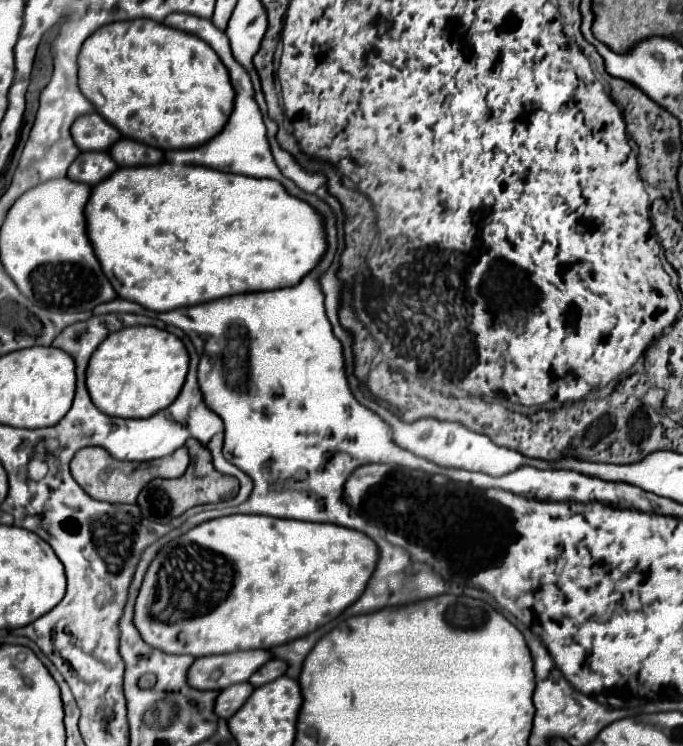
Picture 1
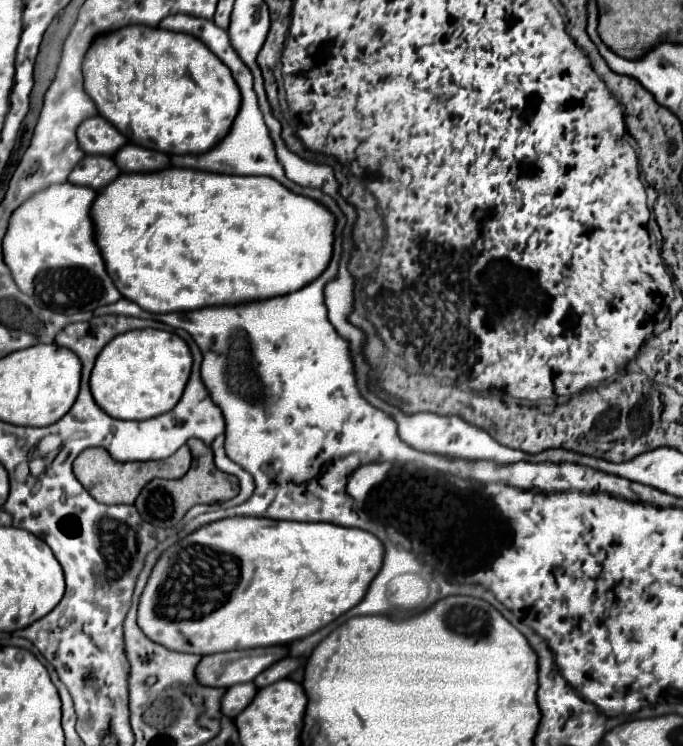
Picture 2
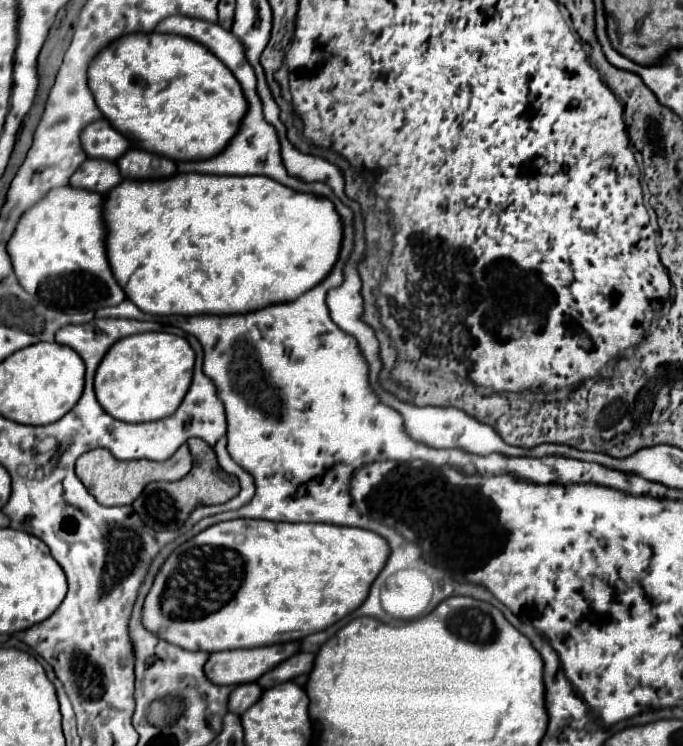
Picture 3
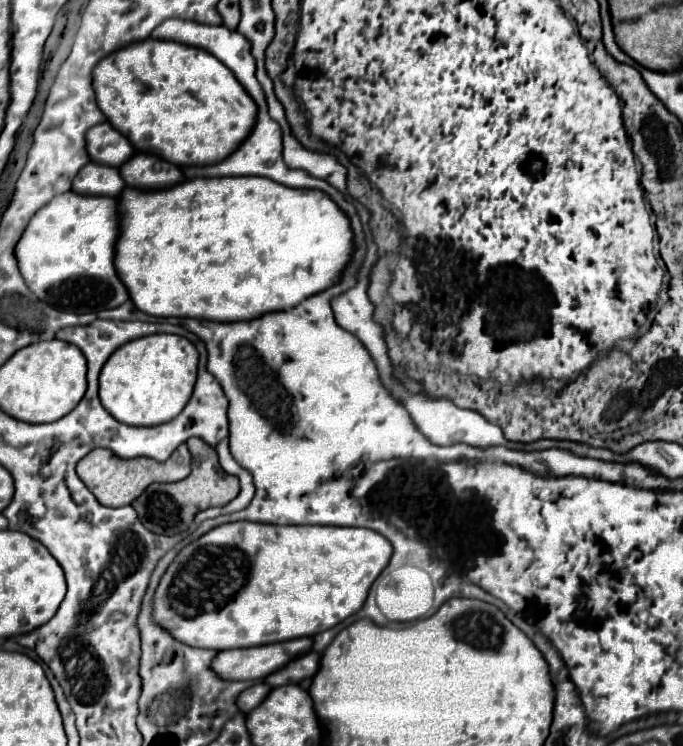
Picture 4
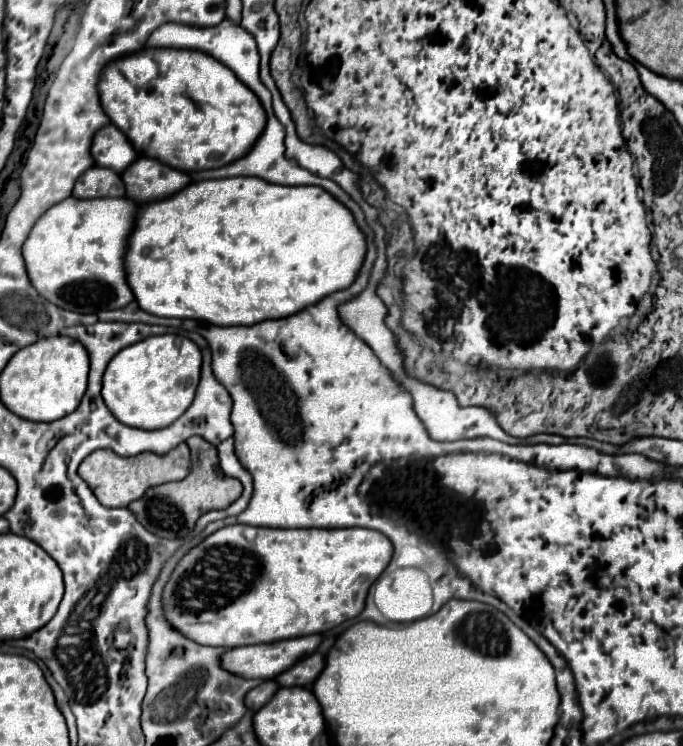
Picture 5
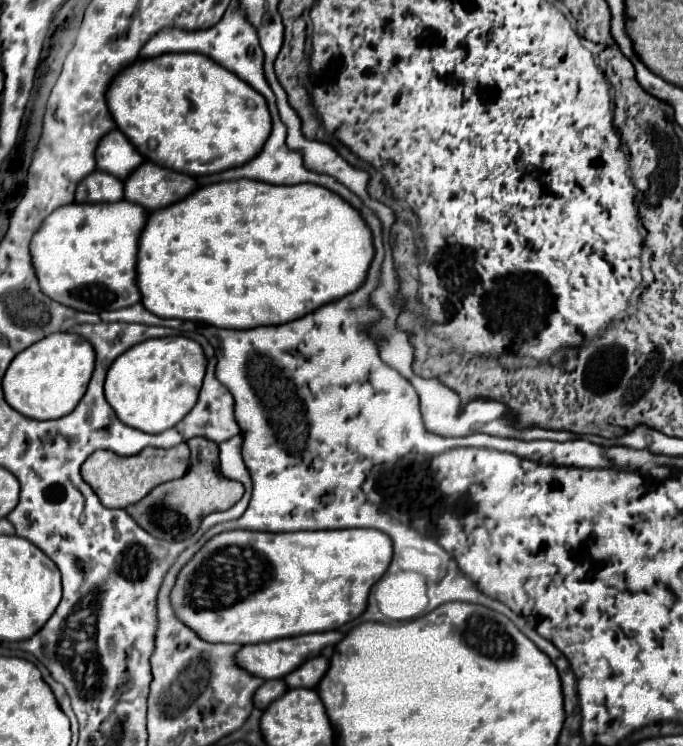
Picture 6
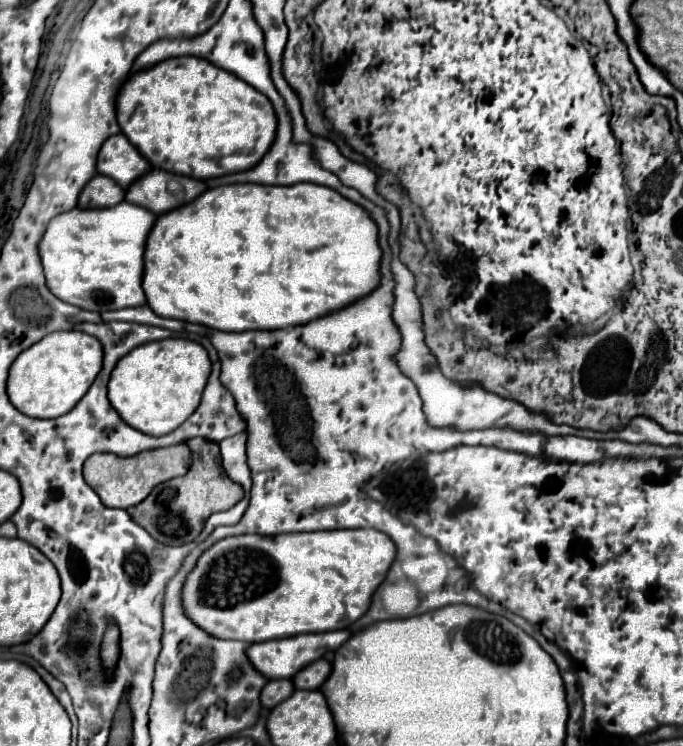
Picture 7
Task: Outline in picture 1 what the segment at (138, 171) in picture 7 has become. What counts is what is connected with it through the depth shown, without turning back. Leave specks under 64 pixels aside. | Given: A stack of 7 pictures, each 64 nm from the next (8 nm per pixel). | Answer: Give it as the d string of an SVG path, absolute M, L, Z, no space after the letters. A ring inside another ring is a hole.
M94 112L80 116L72 124L72 138L84 152L108 152L122 136L112 124Z

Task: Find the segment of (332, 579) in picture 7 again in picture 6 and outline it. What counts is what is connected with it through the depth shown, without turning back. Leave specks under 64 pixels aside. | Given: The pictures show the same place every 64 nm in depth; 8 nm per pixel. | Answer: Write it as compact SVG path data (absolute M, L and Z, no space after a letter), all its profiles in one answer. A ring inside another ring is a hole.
M372 528L316 530L316 532L224 532L208 540L198 554L182 568L170 594L176 616L198 636L210 642L258 644L302 632L336 630L356 620L366 604L372 586L384 576L392 560L392 540Z

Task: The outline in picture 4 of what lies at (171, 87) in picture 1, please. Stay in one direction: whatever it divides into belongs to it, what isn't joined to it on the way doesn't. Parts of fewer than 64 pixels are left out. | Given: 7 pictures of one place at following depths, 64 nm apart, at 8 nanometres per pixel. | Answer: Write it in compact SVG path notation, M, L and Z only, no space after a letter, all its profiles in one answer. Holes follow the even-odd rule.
M144 40L106 56L92 74L98 108L106 114L108 122L118 128L134 146L136 152L158 156L174 166L212 166L226 160L242 146L246 136L256 124L258 106L236 80L236 76L210 52L178 42Z

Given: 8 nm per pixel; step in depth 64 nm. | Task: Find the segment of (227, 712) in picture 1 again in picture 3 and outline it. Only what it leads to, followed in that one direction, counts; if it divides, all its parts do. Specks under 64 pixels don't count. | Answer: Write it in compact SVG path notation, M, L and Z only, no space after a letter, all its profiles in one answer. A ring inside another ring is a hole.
M256 682L252 684L244 684L244 686L238 686L232 694L230 694L230 712L238 712L238 714L244 714L250 706L254 706L260 696L262 696L264 688Z

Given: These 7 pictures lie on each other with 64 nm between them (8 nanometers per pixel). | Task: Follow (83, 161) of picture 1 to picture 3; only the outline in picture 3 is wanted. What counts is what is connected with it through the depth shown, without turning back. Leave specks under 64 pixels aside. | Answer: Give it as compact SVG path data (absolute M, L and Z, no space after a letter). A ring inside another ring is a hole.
M88 158L70 178L70 186L98 192L102 196L106 196L120 182L122 176L116 164L110 164L108 160L94 160L94 158Z

